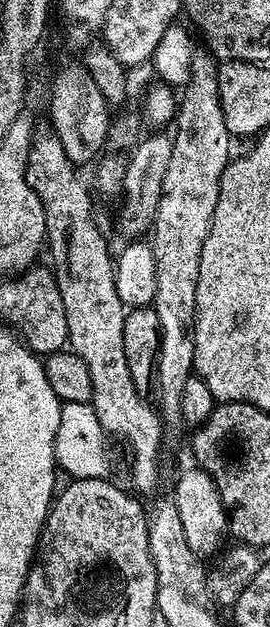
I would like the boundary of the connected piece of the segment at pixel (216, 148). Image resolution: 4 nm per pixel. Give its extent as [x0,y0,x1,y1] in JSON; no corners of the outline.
[152,50,232,424]

